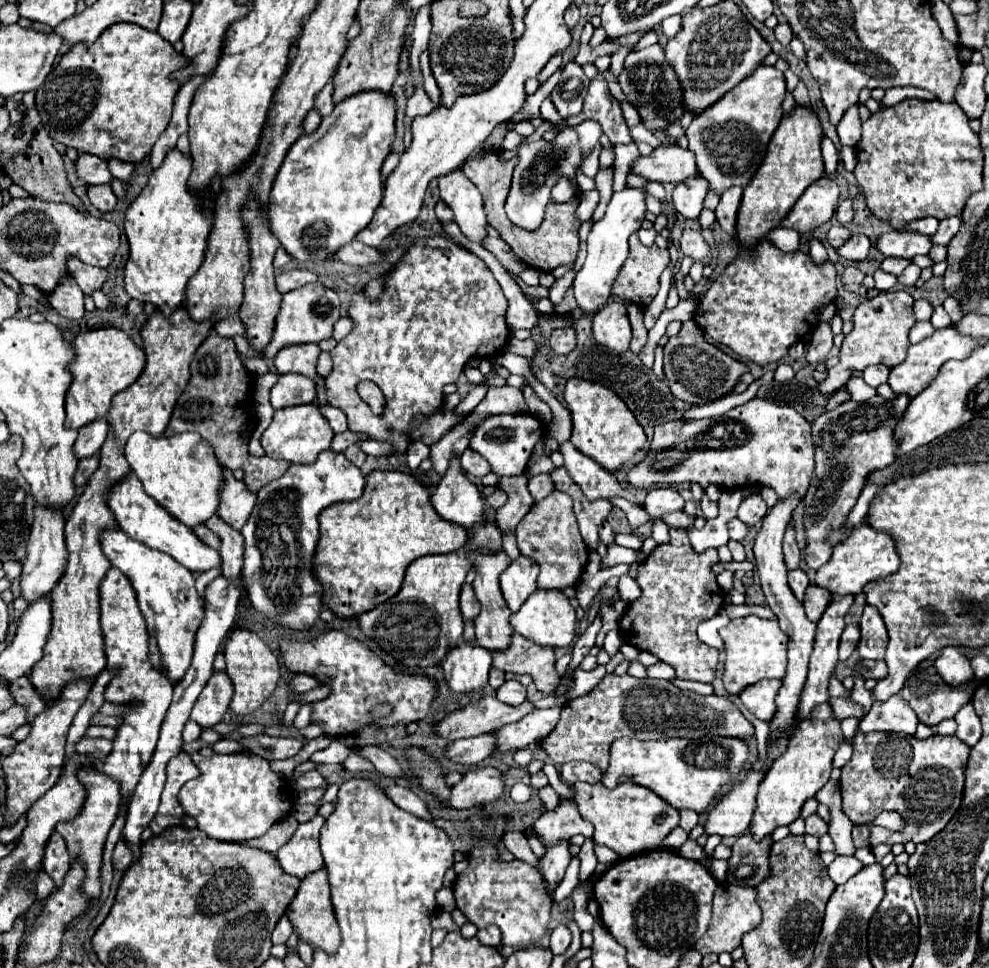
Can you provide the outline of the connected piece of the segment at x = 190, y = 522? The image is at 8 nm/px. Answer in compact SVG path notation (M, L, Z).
M135 431L125 445L125 457L141 479L145 491L187 527L205 523L213 513L217 513L219 485L223 477L221 463L211 445L207 445L207 441L197 433L153 437L145 431Z

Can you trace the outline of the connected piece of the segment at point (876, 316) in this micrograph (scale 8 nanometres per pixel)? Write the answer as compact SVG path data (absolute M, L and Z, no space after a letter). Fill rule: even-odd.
M883 291L873 299L865 299L853 315L853 331L845 337L841 345L841 361L833 369L827 369L827 379L817 383L819 393L831 395L837 389L845 387L845 383L851 377L853 369L863 371L869 365L881 363L887 367L895 367L905 361L907 349L909 349L909 329L915 325L915 315L913 315L913 297L907 291Z

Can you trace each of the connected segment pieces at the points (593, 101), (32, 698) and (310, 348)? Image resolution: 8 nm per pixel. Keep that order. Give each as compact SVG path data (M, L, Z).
M601 73L589 85L589 91L585 95L583 111L577 117L569 117L567 125L577 125L579 121L587 121L587 119L597 121L601 125L603 133L609 137L609 141L613 145L631 143L631 135L629 135L627 125L625 125L619 103L609 93L607 83L605 83Z
M21 677L19 681L13 681L9 689L11 689L9 693L11 693L13 701L27 709L27 723L31 723L47 707L45 697L41 697L41 693L37 693L33 689L29 677Z
M291 345L279 351L279 357L275 357L275 367L281 375L301 373L305 377L315 379L317 377L315 365L319 353L321 353L319 345Z

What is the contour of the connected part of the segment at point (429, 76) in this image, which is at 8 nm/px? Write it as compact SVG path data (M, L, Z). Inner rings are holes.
M423 51L419 59L421 59L421 71L423 71L425 91L427 91L427 95L431 97L433 103L439 103L439 101L441 101L441 91L439 91L437 81L435 81L435 77L433 77L433 73L431 73L431 67L429 67L429 51Z

